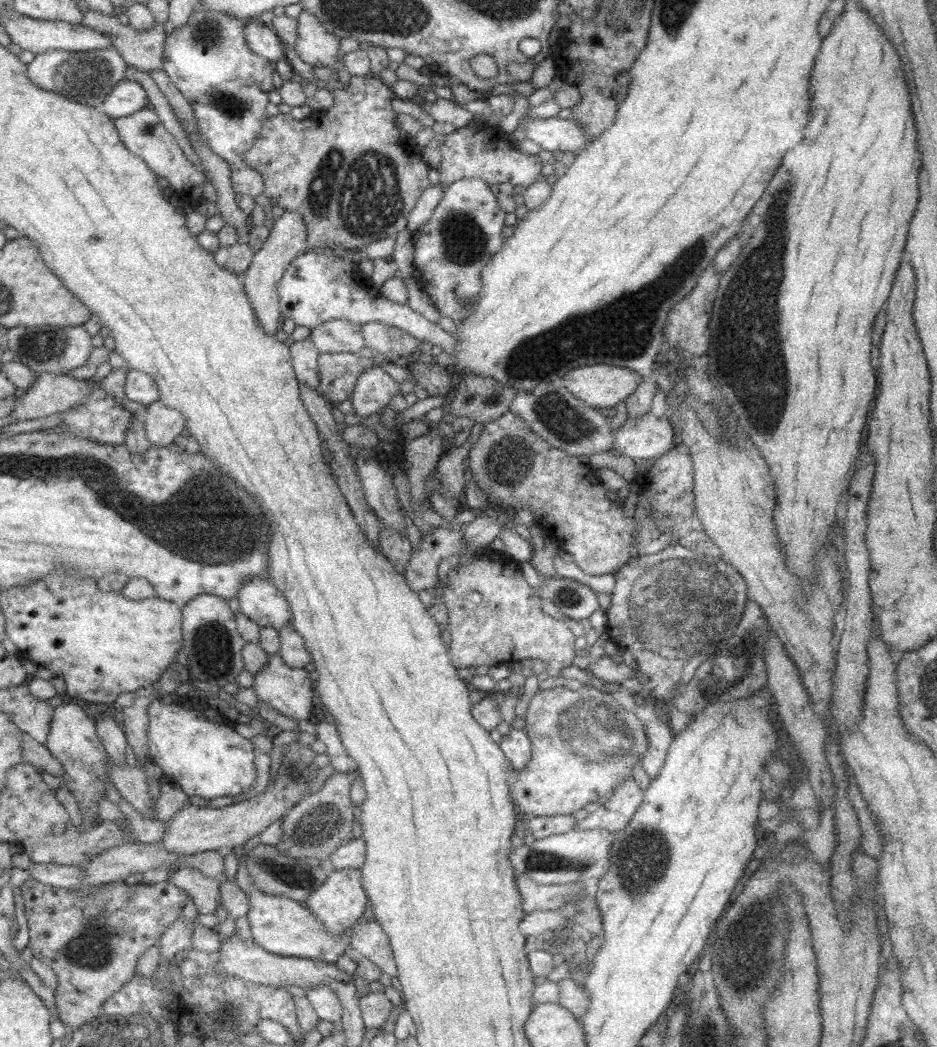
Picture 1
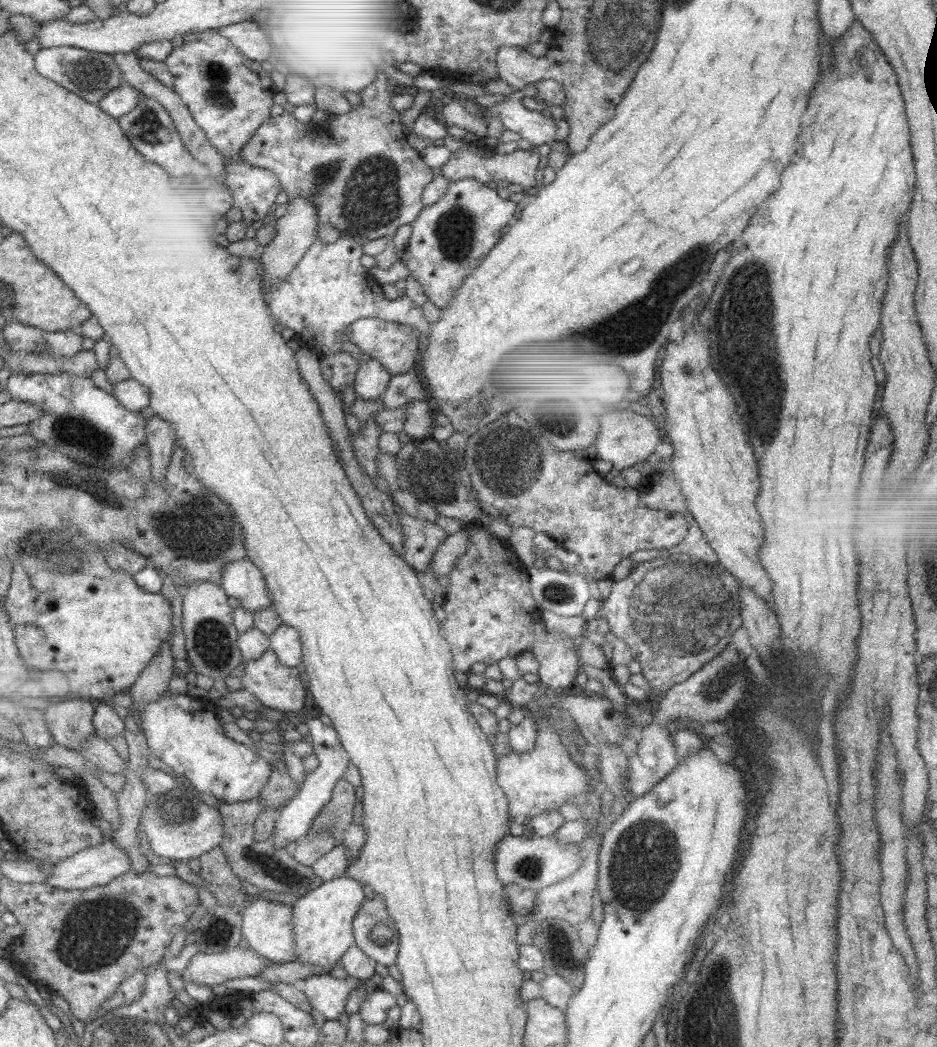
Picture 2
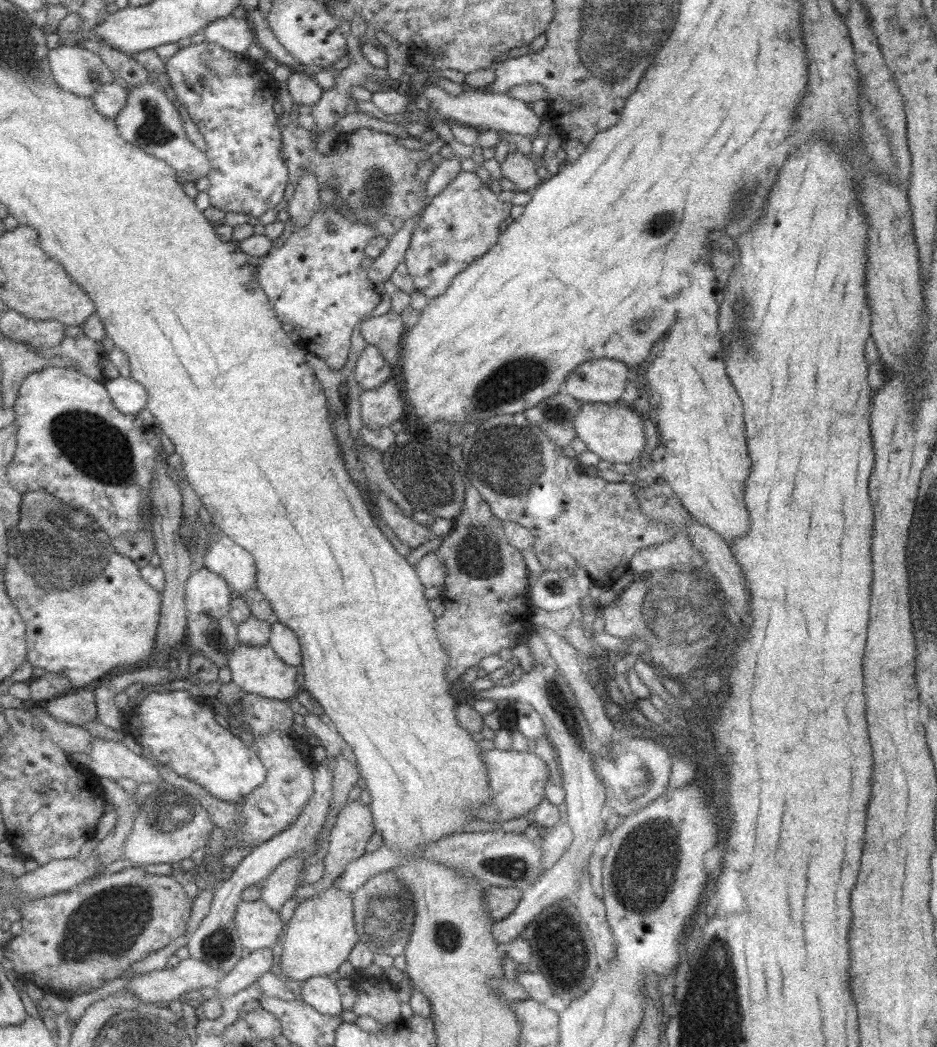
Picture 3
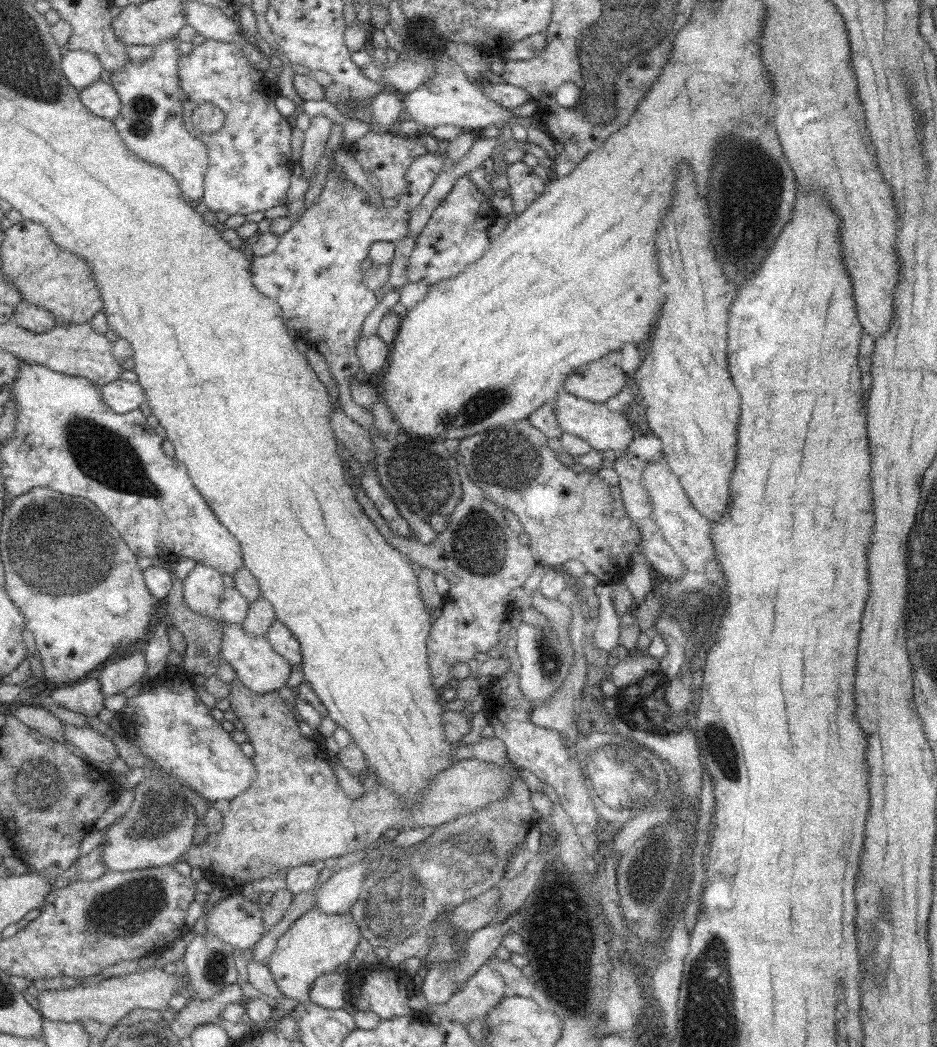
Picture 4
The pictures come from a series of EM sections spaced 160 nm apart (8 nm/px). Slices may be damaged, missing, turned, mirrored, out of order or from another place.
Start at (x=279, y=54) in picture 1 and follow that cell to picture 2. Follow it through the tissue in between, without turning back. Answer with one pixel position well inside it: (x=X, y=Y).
(x=252, y=41)

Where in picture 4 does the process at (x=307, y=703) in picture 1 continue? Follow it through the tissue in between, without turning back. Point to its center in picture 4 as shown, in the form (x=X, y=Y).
(x=257, y=666)

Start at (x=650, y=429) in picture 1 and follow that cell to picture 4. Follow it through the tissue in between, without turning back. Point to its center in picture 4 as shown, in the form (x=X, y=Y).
(x=604, y=430)

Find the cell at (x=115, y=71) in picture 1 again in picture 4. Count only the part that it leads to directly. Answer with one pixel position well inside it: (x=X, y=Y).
(x=83, y=69)

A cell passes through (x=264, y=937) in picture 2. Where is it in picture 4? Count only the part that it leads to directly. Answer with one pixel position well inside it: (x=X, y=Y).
(x=235, y=919)

